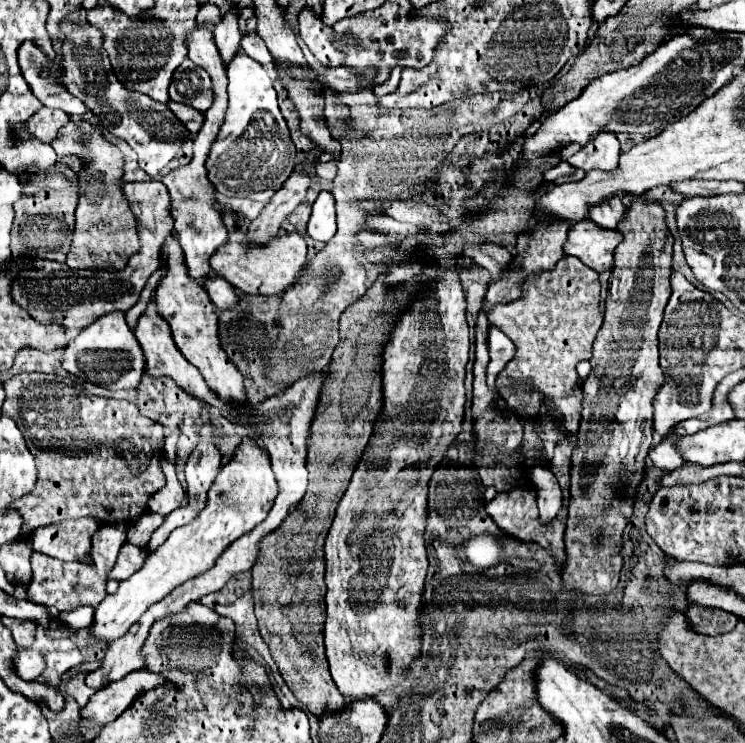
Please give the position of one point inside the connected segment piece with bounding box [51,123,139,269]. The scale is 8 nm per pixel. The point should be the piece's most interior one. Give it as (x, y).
(105, 236)

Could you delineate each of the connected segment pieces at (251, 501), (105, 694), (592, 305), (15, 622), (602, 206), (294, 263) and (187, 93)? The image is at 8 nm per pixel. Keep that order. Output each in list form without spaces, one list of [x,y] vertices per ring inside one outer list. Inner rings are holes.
[[[239,443],[229,463],[223,465],[211,489],[207,491],[207,503],[199,517],[183,527],[177,527],[157,551],[149,553],[145,565],[119,585],[115,595],[107,595],[99,603],[99,607],[95,607],[95,623],[91,625],[93,637],[107,643],[113,643],[115,639],[123,637],[127,629],[145,613],[147,607],[161,601],[187,579],[193,579],[211,569],[217,557],[233,541],[237,541],[241,535],[253,531],[261,521],[265,521],[275,497],[277,483],[271,471],[271,463],[267,459],[267,451],[263,451],[259,443]]]
[[[133,671],[123,679],[99,689],[87,707],[81,709],[81,717],[99,725],[107,725],[115,721],[127,707],[131,707],[135,697],[143,695],[143,691],[151,691],[161,685],[167,685],[163,675],[155,675],[151,671]]]
[[[563,257],[553,271],[537,275],[535,281],[529,281],[529,285],[525,283],[521,299],[507,305],[497,305],[488,314],[491,326],[499,327],[507,333],[517,347],[515,358],[505,365],[505,369],[499,373],[501,381],[497,381],[501,395],[505,391],[507,407],[521,411],[523,415],[531,415],[533,411],[543,415],[549,407],[563,403],[567,405],[563,417],[569,417],[571,421],[559,421],[557,425],[567,427],[567,431],[577,431],[581,413],[581,389],[575,387],[575,367],[579,361],[590,360],[592,356],[595,335],[603,323],[599,305],[599,275],[579,259]],[[525,383],[535,387],[527,391],[527,399]]]
[[[1,617],[3,625],[11,629],[11,635],[15,639],[15,645],[17,647],[31,647],[33,641],[35,641],[35,631],[37,631],[37,625],[35,623],[29,623],[29,621],[19,621],[19,619],[7,619],[7,617]]]
[[[611,197],[603,203],[599,203],[597,207],[591,207],[589,209],[589,219],[603,227],[603,229],[617,229],[617,225],[623,221],[623,215],[625,215],[625,205],[619,197]]]
[[[285,233],[271,239],[269,245],[247,247],[241,243],[225,243],[219,251],[211,257],[211,267],[223,279],[227,279],[235,289],[245,295],[283,295],[293,289],[299,279],[305,275],[309,265],[307,259],[307,243],[299,233]]]
[[[185,59],[175,71],[173,83],[169,87],[169,97],[171,101],[185,103],[205,113],[211,107],[213,99],[211,77],[207,75],[207,71],[203,71],[203,67],[195,65],[191,59]]]

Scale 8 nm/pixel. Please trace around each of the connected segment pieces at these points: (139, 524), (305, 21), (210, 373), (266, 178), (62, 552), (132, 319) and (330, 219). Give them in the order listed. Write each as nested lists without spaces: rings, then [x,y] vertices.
[[[147,511],[147,515],[141,515],[139,521],[135,521],[127,531],[127,541],[137,547],[147,547],[151,533],[163,523],[163,517],[157,513]]]
[[[303,9],[299,15],[299,33],[303,41],[309,45],[311,53],[325,65],[326,68],[335,68],[341,65],[345,53],[337,51],[333,41],[333,29],[327,27],[311,9]]]
[[[173,231],[163,245],[163,257],[169,263],[169,273],[167,277],[159,283],[155,291],[155,303],[157,303],[157,313],[163,317],[171,329],[173,341],[181,355],[199,369],[207,385],[225,401],[235,401],[245,405],[245,389],[243,389],[243,375],[235,367],[235,363],[227,357],[227,353],[221,347],[219,341],[219,319],[215,313],[215,307],[207,295],[207,291],[197,285],[193,279],[187,275],[187,267],[183,263],[183,251],[179,247],[177,233]]]
[[[237,53],[227,67],[229,107],[219,129],[219,139],[207,155],[207,177],[225,197],[247,197],[267,203],[297,165],[297,151],[287,123],[277,105],[273,79],[257,61]]]
[[[91,517],[69,519],[57,525],[39,527],[33,533],[33,549],[61,559],[61,561],[77,561],[91,551],[91,535],[99,529],[99,523]]]
[[[141,295],[139,301],[137,301],[137,305],[125,313],[125,319],[127,319],[127,325],[131,327],[131,331],[135,331],[137,321],[139,321],[139,317],[145,313],[145,307],[147,307],[147,303],[151,301],[151,297],[153,297],[153,295]]]
[[[321,191],[313,203],[313,211],[307,223],[307,233],[315,241],[327,243],[337,231],[335,225],[335,199],[329,191]]]

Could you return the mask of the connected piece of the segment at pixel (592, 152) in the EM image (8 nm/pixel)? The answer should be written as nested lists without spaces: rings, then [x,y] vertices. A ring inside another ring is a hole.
[[[601,133],[587,147],[583,147],[575,155],[571,155],[569,163],[583,171],[591,171],[591,169],[613,171],[617,167],[619,155],[621,155],[621,151],[619,151],[617,137],[613,133]]]

